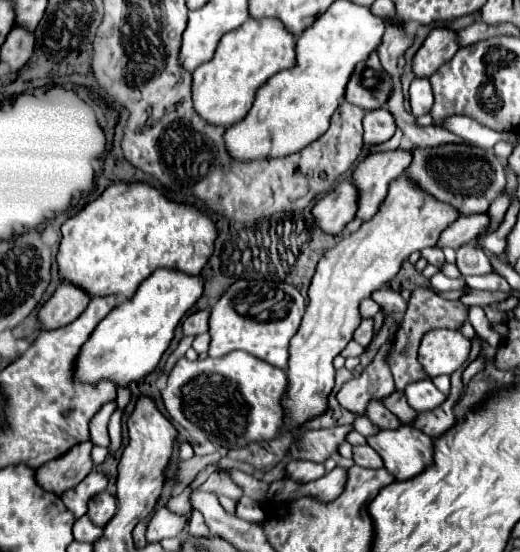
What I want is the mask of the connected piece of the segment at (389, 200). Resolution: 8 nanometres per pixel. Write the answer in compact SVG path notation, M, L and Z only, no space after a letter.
M401 176L389 186L389 194L379 206L379 212L321 256L309 286L309 304L303 322L289 346L289 392L283 402L289 412L283 426L285 430L297 428L327 410L327 396L335 382L333 358L351 342L361 322L361 300L391 282L409 254L435 246L439 234L455 222L457 216L449 204L421 194L419 188Z

